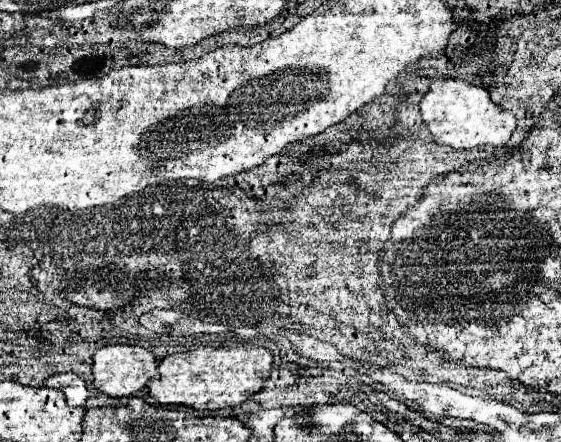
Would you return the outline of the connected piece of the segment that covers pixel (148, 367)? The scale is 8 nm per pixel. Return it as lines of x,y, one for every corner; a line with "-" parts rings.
113,344
113,346
103,346
95,352
91,370
93,370
93,384
99,392
111,398
123,398
123,396
133,396
135,392
143,390
149,378
157,378
157,360
145,348

